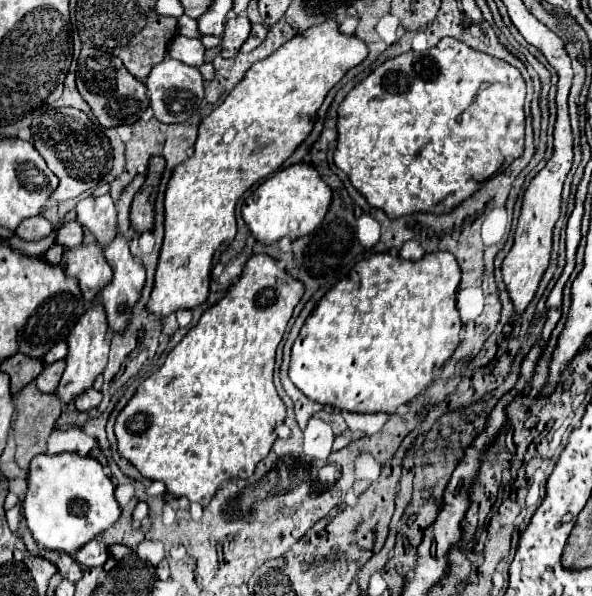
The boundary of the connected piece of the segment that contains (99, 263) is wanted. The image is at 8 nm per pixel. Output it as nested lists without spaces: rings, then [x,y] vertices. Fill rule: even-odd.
[[[98,243],[80,245],[78,249],[66,249],[62,263],[66,275],[78,279],[82,297],[86,301],[94,301],[102,285],[106,285],[112,279],[112,269],[108,261],[102,257]]]

